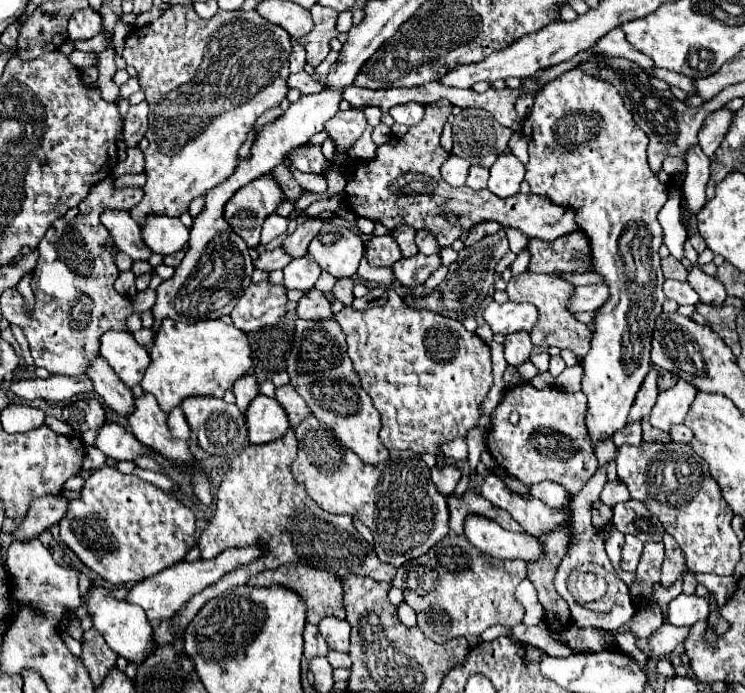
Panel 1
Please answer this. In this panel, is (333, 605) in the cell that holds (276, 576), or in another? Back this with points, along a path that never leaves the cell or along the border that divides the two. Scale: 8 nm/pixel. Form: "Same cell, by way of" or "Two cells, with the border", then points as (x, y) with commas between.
Same cell, by way of (309, 583)

